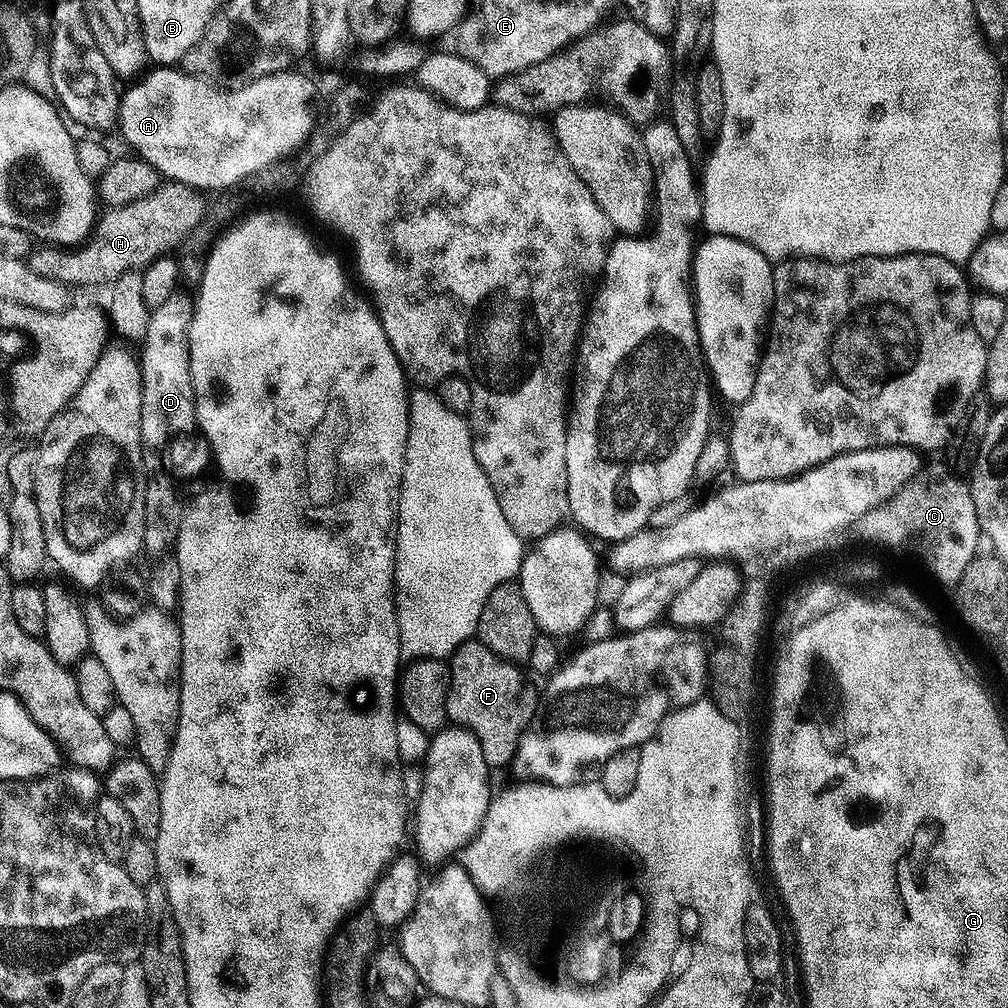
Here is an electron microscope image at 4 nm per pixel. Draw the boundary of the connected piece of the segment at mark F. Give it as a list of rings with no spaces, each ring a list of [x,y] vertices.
[[[473,638],[458,645],[450,657],[450,686],[446,698],[448,720],[470,730],[482,748],[489,769],[511,765],[520,745],[520,735],[528,728],[536,713],[538,692],[528,685],[521,669],[510,660],[503,660],[494,650]]]

